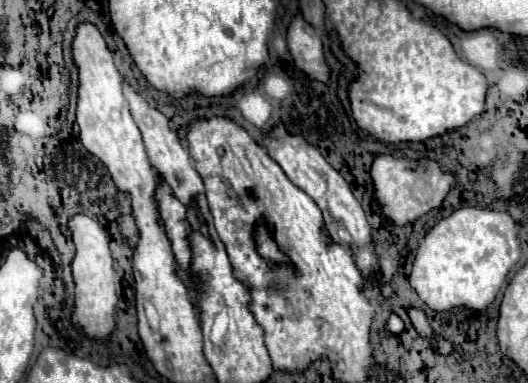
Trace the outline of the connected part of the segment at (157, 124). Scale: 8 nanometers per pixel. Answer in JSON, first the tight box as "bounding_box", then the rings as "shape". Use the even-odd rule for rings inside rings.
{"bounding_box":[122,79,204,205],"shape":[[[122,79],[122,89],[124,89],[124,95],[128,99],[130,113],[132,113],[134,121],[136,121],[136,125],[142,131],[142,141],[144,141],[146,153],[150,157],[150,163],[170,183],[170,187],[174,189],[174,195],[186,205],[186,197],[190,197],[190,193],[202,193],[204,191],[202,175],[194,169],[192,155],[190,155],[188,147],[178,139],[176,131],[170,129],[170,117],[166,117],[162,111],[152,107],[126,79]]]}

